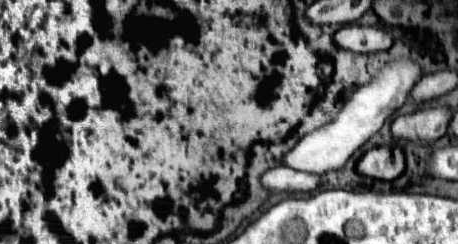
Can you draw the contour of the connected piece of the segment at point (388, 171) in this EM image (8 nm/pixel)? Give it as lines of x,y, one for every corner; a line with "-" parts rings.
381,145
369,149
357,163
357,171
365,177
393,181
405,169
405,155
399,145

